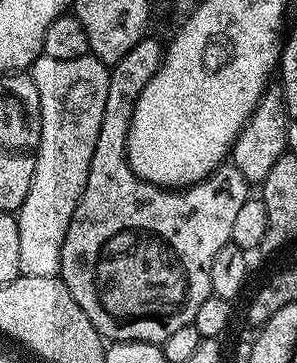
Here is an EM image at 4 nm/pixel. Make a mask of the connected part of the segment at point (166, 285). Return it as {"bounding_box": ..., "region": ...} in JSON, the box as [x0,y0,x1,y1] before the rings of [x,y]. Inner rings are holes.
{"bounding_box":[60,36,252,344],"region":[[[147,36],[138,41],[136,48],[132,48],[132,52],[128,52],[128,56],[124,56],[109,67],[108,100],[104,100],[104,120],[100,120],[100,136],[96,136],[96,148],[92,148],[92,164],[88,164],[86,187],[76,204],[76,212],[68,224],[66,235],[64,236],[64,244],[62,245],[60,277],[66,283],[68,292],[72,292],[76,304],[80,304],[84,316],[88,316],[88,320],[92,320],[92,324],[96,327],[99,334],[102,335],[103,339],[110,342],[153,342],[160,344],[164,340],[168,340],[168,336],[172,336],[172,332],[176,332],[178,329],[193,323],[196,312],[200,309],[200,304],[204,304],[204,300],[212,297],[210,288],[212,260],[216,260],[216,252],[220,252],[220,248],[231,245],[232,223],[240,212],[242,205],[246,203],[246,199],[251,197],[252,194],[251,183],[246,182],[244,176],[240,176],[240,172],[233,164],[219,166],[217,170],[213,170],[204,180],[194,183],[193,186],[185,187],[183,190],[154,186],[152,183],[143,180],[143,178],[138,178],[132,172],[132,168],[126,159],[126,137],[128,136],[128,128],[132,120],[132,112],[140,92],[146,86],[146,82],[152,80],[152,76],[160,68],[163,53],[163,43],[158,43],[153,36]]]}

